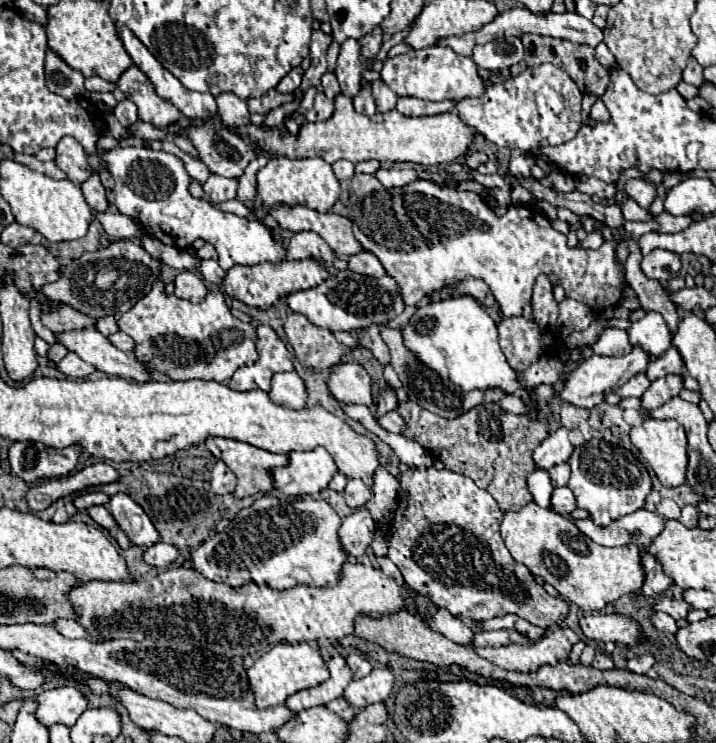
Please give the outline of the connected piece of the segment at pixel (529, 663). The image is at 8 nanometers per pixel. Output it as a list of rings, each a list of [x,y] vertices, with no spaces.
[[[558,628],[548,632],[534,646],[512,644],[506,648],[474,648],[474,652],[482,658],[492,660],[500,668],[532,672],[542,664],[556,664],[560,660],[566,660],[576,642],[578,636],[570,628]]]

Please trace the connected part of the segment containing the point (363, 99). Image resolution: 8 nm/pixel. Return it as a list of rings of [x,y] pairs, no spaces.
[[[362,90],[360,96],[358,96],[356,102],[354,102],[354,106],[356,106],[358,112],[360,112],[360,104],[362,104],[362,110],[364,110],[366,116],[374,116],[374,114],[378,112],[378,110],[376,110],[376,104],[374,104],[374,98],[370,96],[368,90]]]

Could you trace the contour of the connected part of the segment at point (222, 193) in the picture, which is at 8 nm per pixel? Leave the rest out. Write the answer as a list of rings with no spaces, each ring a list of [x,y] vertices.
[[[210,174],[210,178],[204,184],[204,192],[212,204],[220,204],[220,202],[236,198],[236,186],[238,186],[238,180]]]

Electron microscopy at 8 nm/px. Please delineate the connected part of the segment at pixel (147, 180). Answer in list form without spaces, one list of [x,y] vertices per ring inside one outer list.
[[[114,148],[104,156],[106,168],[114,176],[114,204],[120,214],[126,214],[142,224],[148,234],[174,248],[190,248],[196,238],[210,242],[218,256],[220,266],[230,270],[236,264],[256,266],[262,262],[282,262],[284,248],[270,236],[270,230],[254,220],[240,218],[230,212],[214,208],[206,200],[196,200],[190,192],[190,176],[184,162],[168,152],[154,152],[150,148]]]

